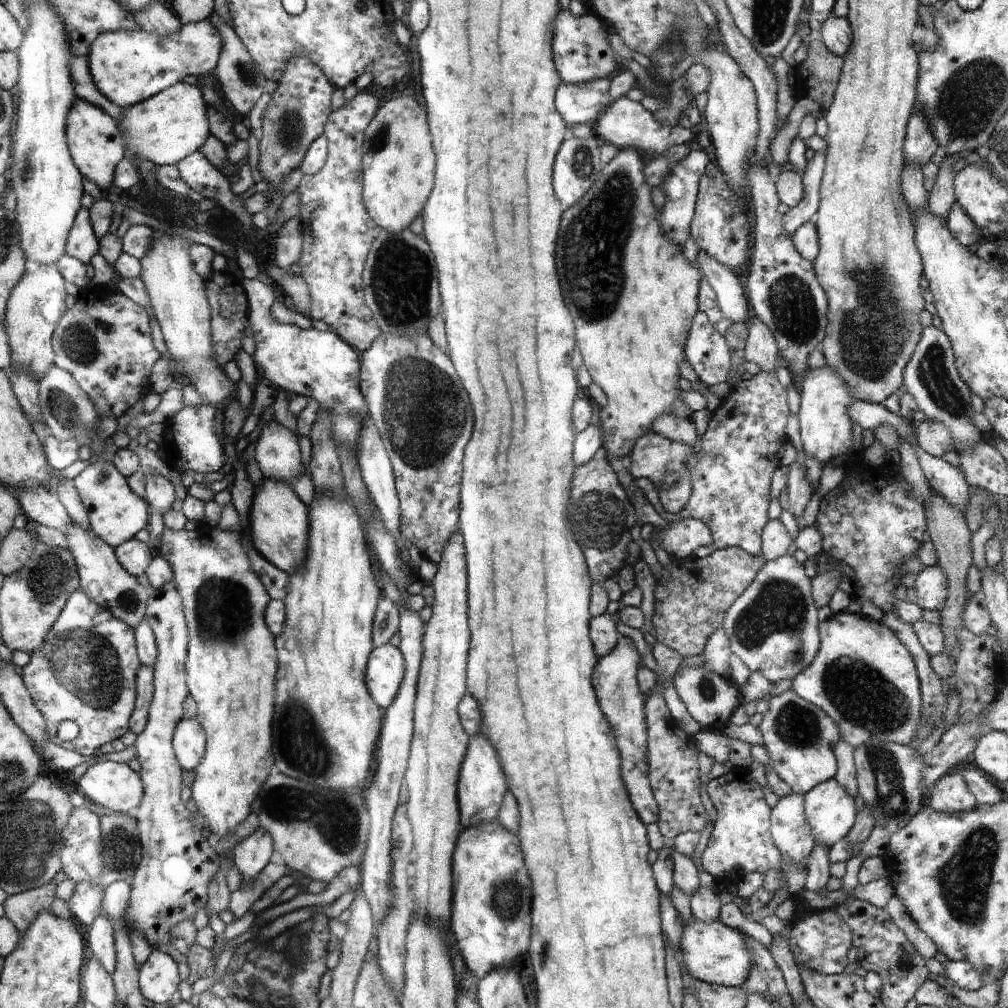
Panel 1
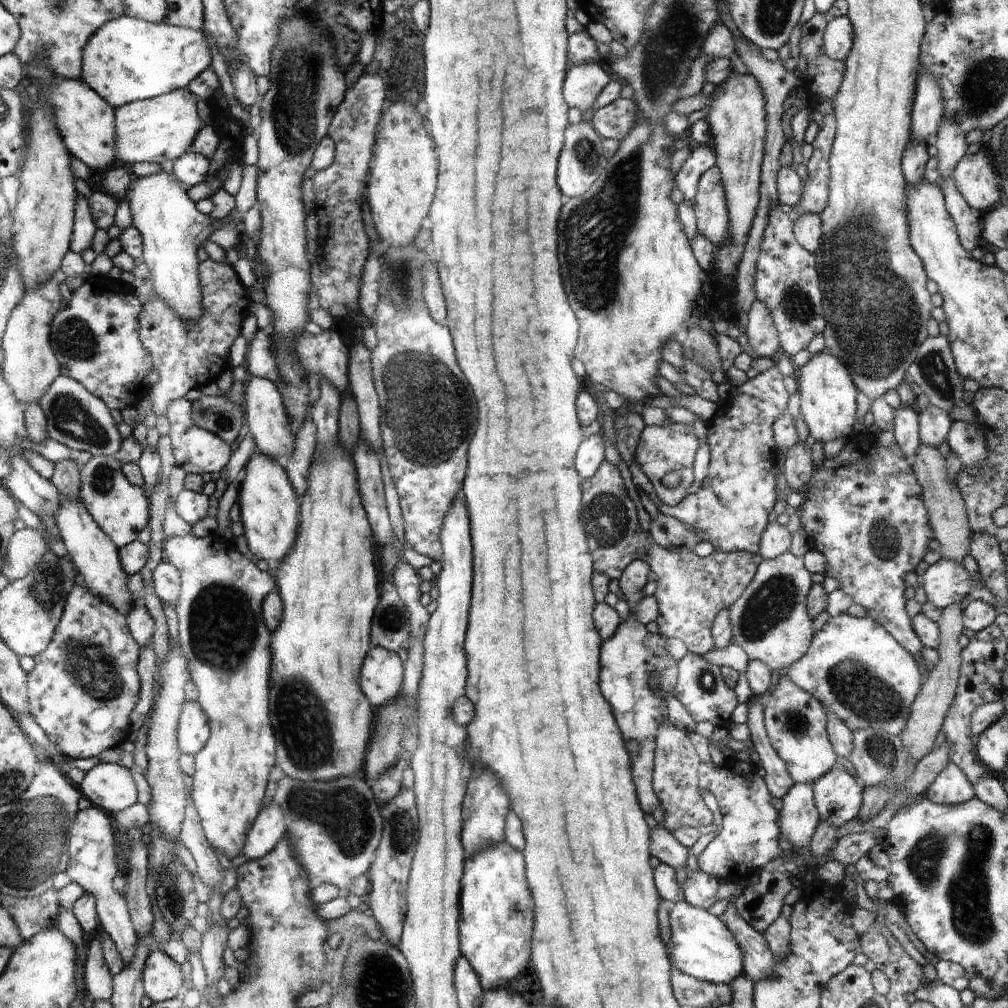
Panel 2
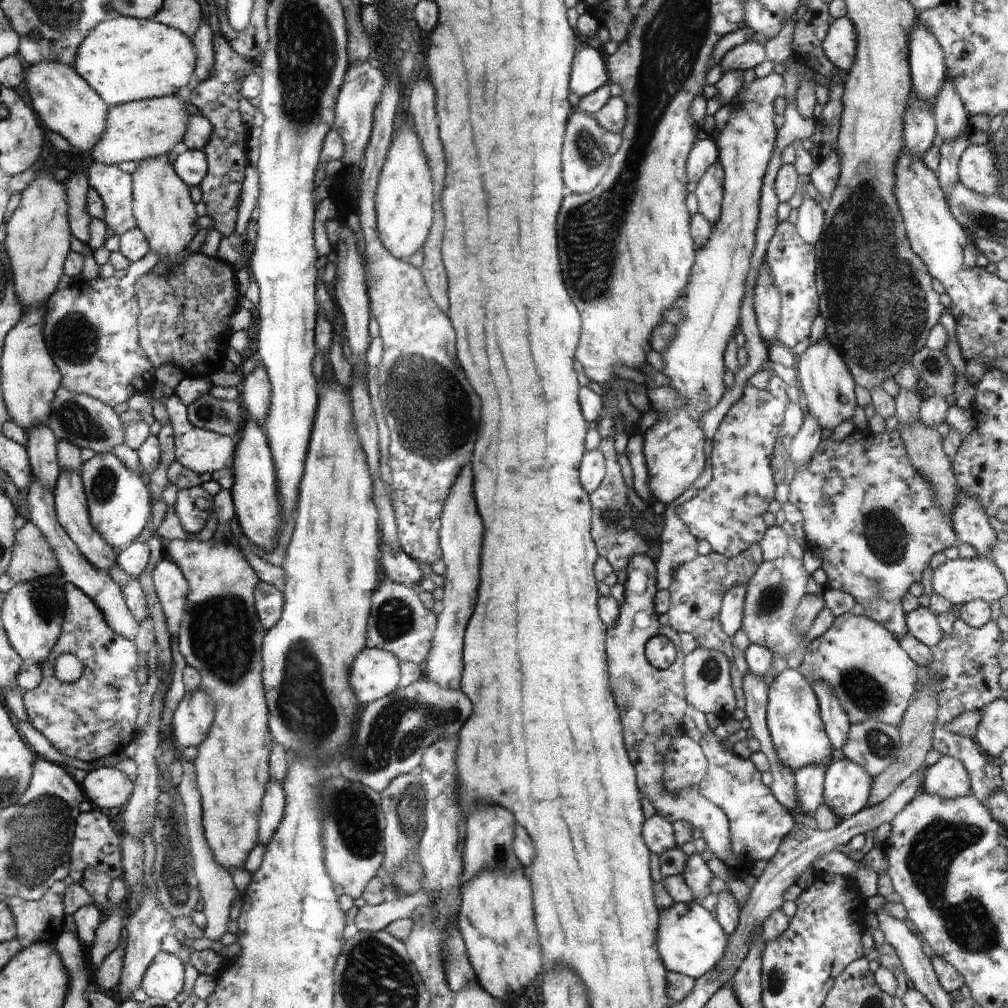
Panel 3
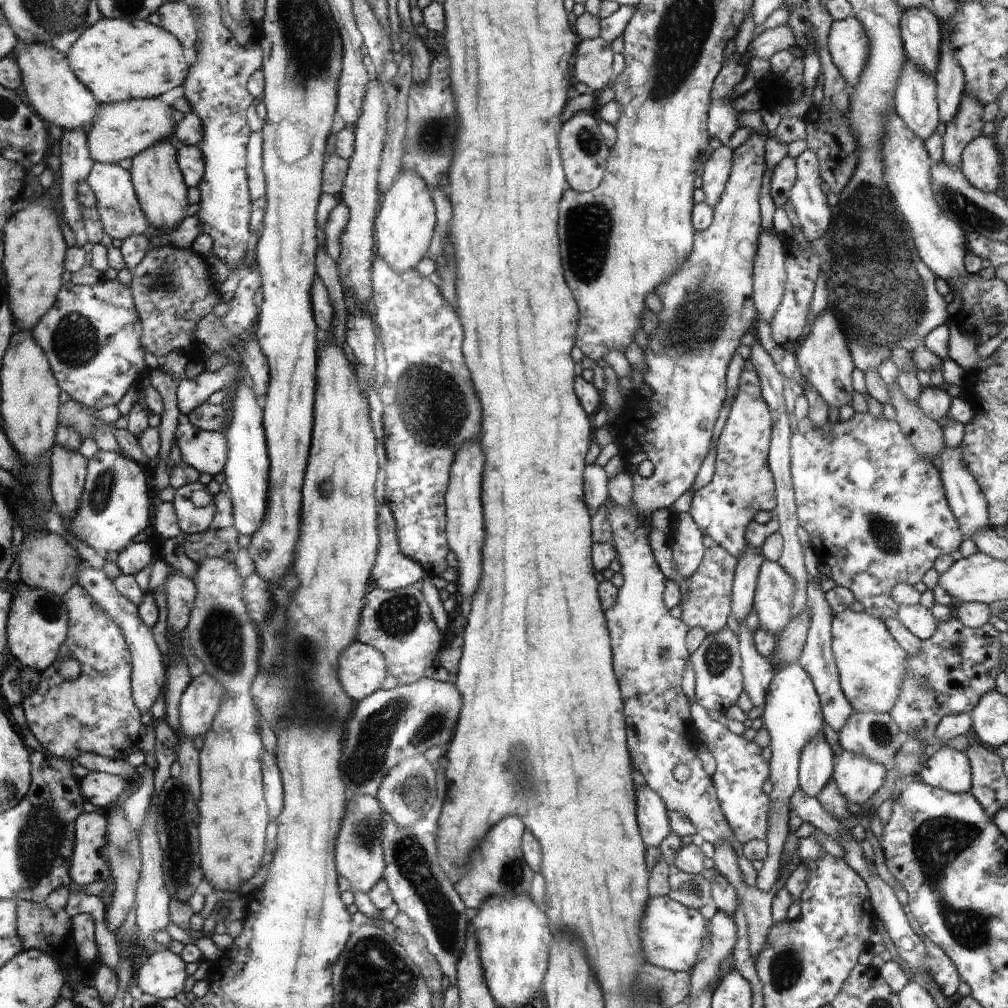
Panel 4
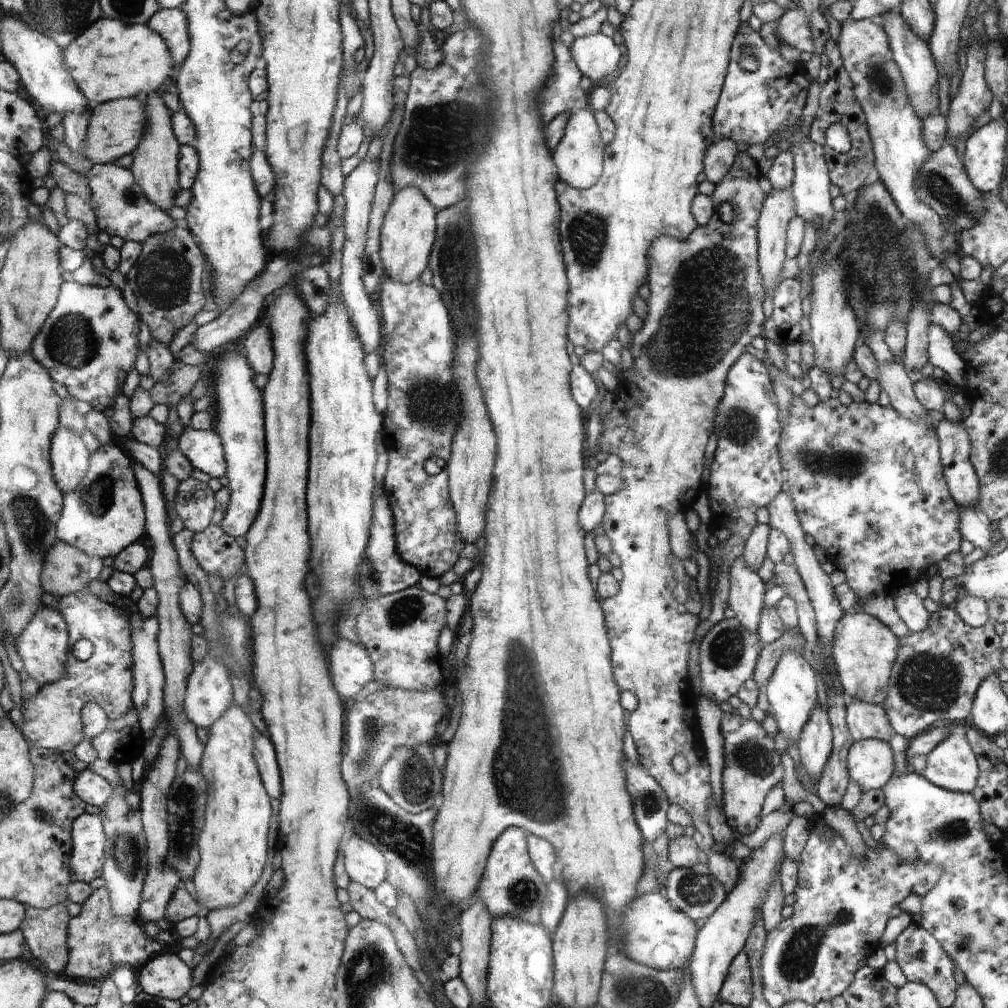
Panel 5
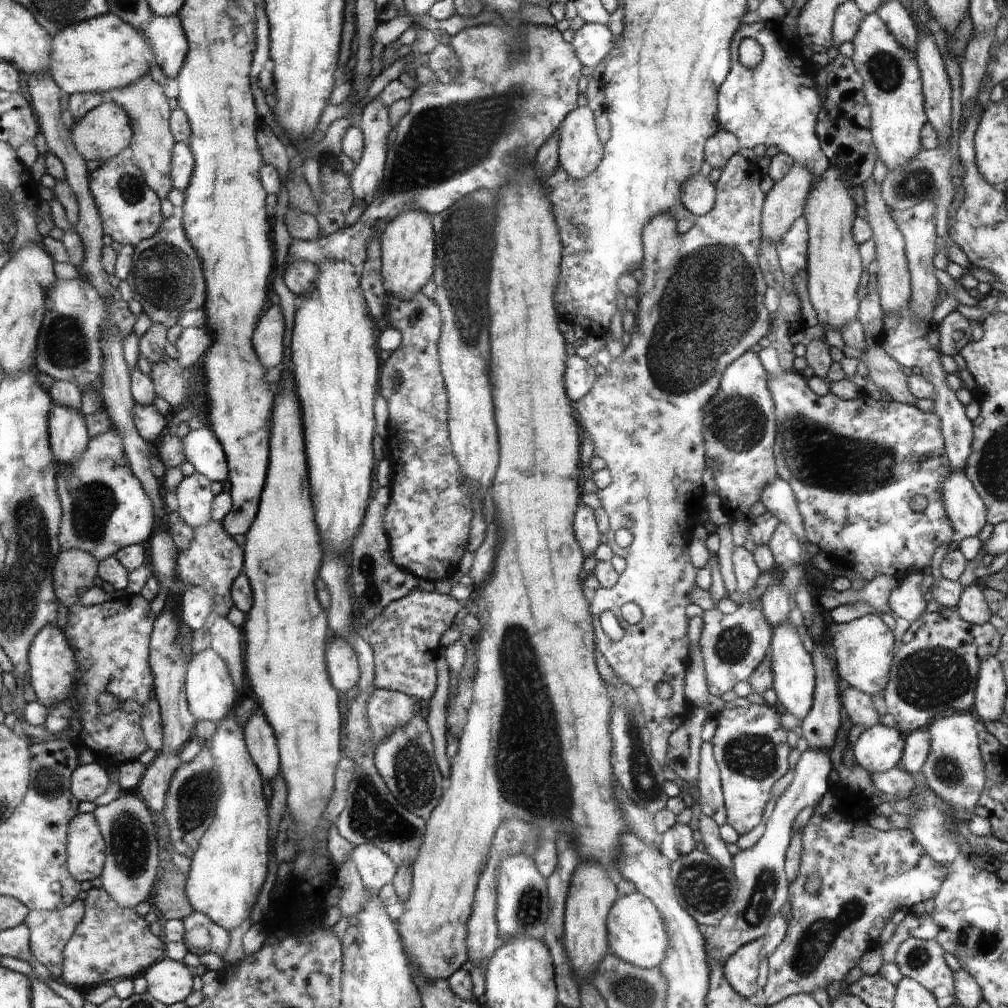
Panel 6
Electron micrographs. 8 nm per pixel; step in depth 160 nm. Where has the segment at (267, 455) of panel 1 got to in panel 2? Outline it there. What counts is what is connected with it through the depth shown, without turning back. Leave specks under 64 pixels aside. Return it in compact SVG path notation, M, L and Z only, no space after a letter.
M249 375L244 383L243 409L245 422L254 436L256 451L266 453L276 460L292 452L295 436L289 427L289 418L285 411L281 391L274 381Z

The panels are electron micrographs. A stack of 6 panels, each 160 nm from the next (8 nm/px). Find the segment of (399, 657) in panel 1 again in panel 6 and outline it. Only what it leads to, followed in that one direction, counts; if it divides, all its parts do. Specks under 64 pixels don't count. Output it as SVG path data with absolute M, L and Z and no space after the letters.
M332 640L329 646L328 662L330 680L333 681L334 688L338 692L350 690L361 680L361 665L356 660L353 648L348 646L346 640Z

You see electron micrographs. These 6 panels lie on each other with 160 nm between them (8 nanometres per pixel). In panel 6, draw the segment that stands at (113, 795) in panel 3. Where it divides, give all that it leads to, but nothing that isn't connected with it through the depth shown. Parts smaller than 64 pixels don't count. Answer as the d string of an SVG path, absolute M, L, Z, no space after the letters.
M99 760L92 764L86 764L73 773L72 792L73 796L76 797L79 802L95 802L98 797L106 792L108 787L109 774L107 770L104 770L100 766Z

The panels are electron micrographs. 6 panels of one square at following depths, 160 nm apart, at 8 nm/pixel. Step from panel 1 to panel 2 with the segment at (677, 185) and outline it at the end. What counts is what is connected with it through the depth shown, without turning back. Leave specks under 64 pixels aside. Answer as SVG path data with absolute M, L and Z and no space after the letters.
M700 144L690 150L688 157L676 174L676 184L684 194L684 200L692 202L697 193L697 184L703 172L716 164L713 150L706 144Z

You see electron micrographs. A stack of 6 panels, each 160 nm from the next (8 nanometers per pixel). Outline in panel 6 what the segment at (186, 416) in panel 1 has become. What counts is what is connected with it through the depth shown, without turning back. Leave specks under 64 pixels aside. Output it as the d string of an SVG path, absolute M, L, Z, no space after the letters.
M208 427L191 430L181 442L186 461L208 481L224 483L229 479L226 454Z

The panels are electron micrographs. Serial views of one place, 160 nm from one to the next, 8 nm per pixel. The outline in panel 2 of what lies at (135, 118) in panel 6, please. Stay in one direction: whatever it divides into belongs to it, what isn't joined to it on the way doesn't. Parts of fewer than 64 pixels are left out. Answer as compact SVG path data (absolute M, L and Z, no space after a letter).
M158 171L152 175L145 177L138 176L134 180L133 187L127 193L127 201L130 205L132 213L132 226L141 232L144 238L144 254L139 262L146 263L150 271L150 278L153 281L153 296L158 296L159 299L165 300L178 314L179 317L192 319L193 324L202 314L201 312L201 286L199 282L199 259L196 258L196 250L200 248L200 244L210 236L212 230L217 230L223 225L228 224L232 220L235 224L242 223L242 216L237 210L235 214L228 214L222 222L216 222L212 226L212 220L208 215L200 214L196 210L196 204L191 198L186 196L186 190L180 186L180 182L176 182L170 174L165 171Z

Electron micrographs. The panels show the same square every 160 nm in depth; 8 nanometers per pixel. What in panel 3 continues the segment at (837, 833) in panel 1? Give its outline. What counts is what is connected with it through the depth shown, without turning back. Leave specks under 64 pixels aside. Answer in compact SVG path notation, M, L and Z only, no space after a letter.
M836 759L826 768L824 803L840 818L857 815L868 804L872 780L854 761Z

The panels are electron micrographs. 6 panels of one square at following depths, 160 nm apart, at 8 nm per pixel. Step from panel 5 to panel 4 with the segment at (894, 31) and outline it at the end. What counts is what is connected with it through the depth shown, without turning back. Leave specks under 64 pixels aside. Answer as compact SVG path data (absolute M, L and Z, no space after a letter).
M906 58L904 66L902 66L901 79L898 80L895 113L904 122L906 128L912 134L916 134L923 142L926 141L928 136L932 136L936 132L940 122L934 76L932 74L926 74L924 70L920 70L908 58Z

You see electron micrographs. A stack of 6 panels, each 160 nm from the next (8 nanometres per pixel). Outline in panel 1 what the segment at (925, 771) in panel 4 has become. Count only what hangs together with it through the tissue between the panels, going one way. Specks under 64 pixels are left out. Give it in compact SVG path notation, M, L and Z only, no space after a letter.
M958 769L946 773L928 792L929 806L936 812L957 813L974 808L976 797L970 792Z

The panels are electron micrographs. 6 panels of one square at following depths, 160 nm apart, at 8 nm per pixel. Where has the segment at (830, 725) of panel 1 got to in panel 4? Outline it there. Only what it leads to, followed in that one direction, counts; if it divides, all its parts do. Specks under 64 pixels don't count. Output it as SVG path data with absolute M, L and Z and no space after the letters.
M797 663L784 666L782 670L774 674L768 693L764 710L762 710L762 720L764 727L770 733L770 748L772 752L769 761L770 782L774 787L770 793L770 820L769 836L766 836L768 845L768 857L763 860L764 866L757 872L756 887L762 892L769 892L772 886L780 885L780 876L782 875L782 852L786 844L786 836L789 834L789 813L790 796L794 795L798 786L798 768L800 756L804 746L814 740L816 736L822 736L822 726L825 718L822 718L820 702L818 700L817 690L814 690L813 680Z

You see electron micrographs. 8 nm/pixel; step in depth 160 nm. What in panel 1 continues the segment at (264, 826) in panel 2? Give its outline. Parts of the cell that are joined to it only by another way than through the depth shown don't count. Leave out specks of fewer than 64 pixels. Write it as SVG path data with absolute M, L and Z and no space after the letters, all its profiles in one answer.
M258 827L233 848L232 864L238 867L242 878L252 879L270 862L274 845L270 834Z

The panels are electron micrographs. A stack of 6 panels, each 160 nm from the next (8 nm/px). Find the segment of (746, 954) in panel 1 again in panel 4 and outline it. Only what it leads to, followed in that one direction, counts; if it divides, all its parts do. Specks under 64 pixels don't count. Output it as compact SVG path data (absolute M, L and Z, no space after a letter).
M668 895L651 897L641 928L647 963L672 972L691 973L694 968L698 966L702 949L706 946L706 934L708 934L709 931L709 924L709 920L706 920L706 918L702 916L700 910L685 908L684 905L669 898Z

